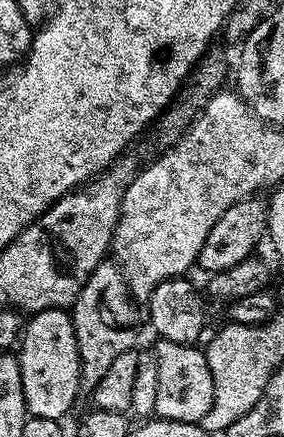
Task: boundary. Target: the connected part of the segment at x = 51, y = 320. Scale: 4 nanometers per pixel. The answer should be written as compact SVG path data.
M49 308L43 312L33 313L25 321L20 349L17 353L18 365L22 374L22 389L24 390L24 402L30 416L40 418L52 418L61 421L62 416L70 412L74 399L80 396L82 379L80 378L80 350L76 346L76 330L74 329L73 315L64 308Z

